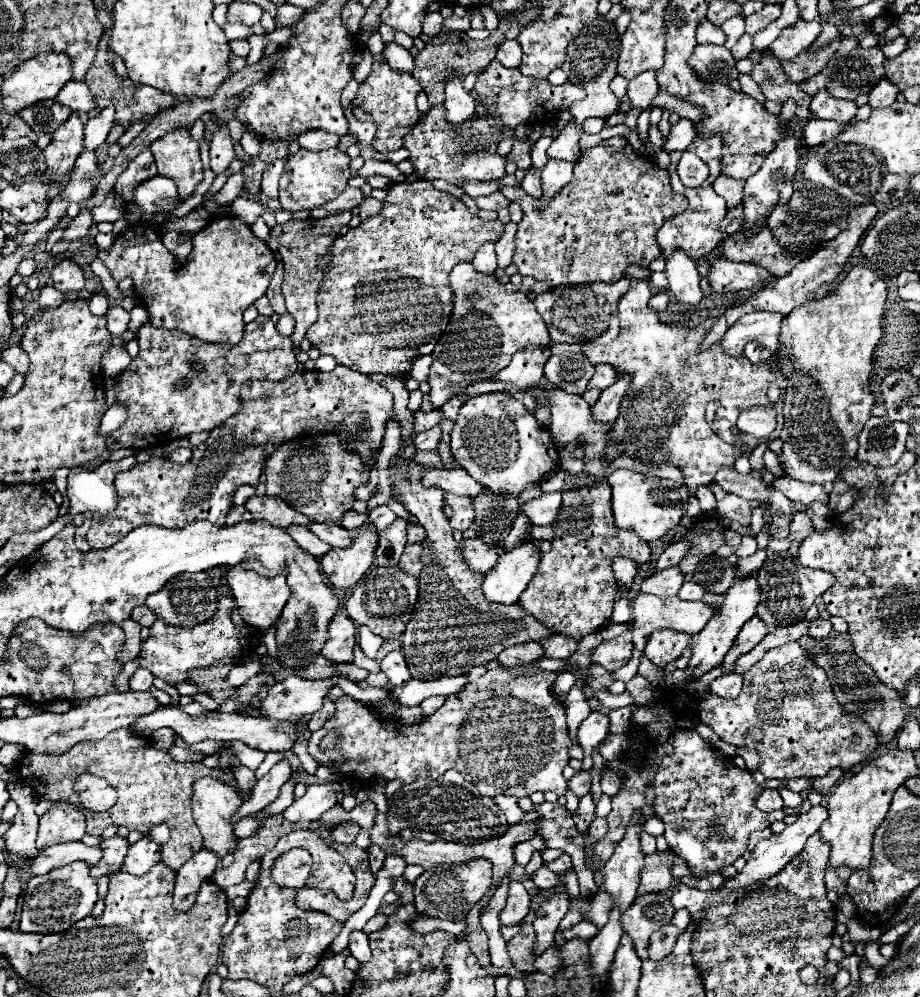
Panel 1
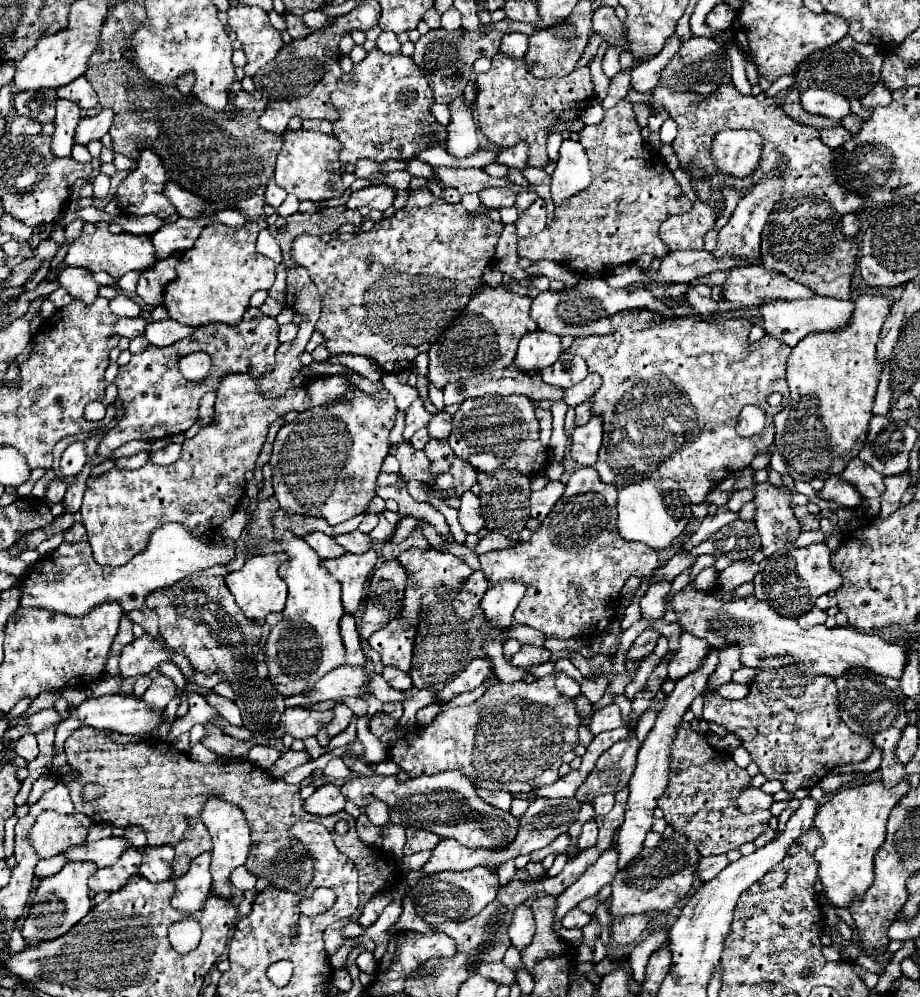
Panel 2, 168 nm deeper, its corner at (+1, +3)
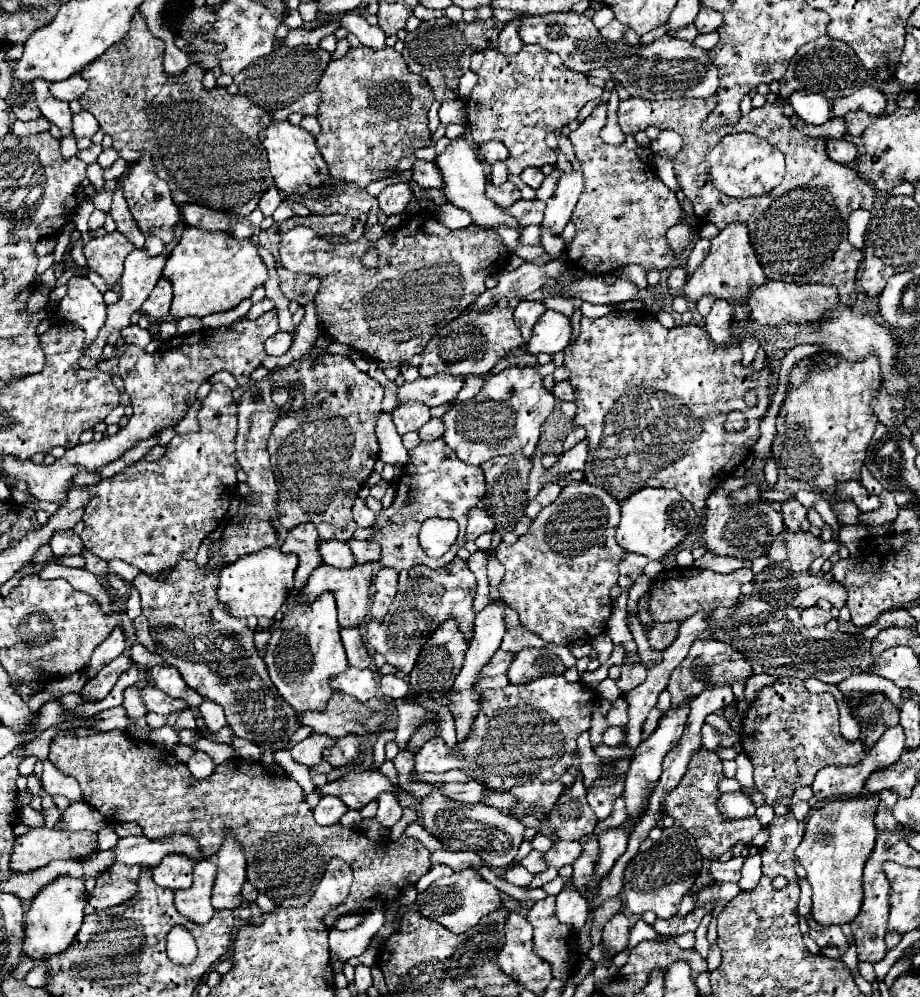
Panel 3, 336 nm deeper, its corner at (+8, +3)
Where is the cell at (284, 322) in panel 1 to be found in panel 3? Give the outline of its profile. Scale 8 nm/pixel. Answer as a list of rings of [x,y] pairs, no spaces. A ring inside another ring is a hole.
[[[278,332],[278,334],[274,334],[272,338],[266,340],[266,354],[282,356],[290,350],[290,346],[292,346],[292,336],[286,334],[286,332]]]

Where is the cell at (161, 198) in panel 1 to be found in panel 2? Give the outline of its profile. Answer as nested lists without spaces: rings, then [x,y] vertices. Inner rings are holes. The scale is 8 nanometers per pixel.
[[[167,180],[163,194],[175,206],[179,216],[185,216],[185,218],[197,218],[207,208],[207,202],[203,198],[191,194],[189,190],[183,190],[181,186],[175,186],[175,182],[171,180]]]

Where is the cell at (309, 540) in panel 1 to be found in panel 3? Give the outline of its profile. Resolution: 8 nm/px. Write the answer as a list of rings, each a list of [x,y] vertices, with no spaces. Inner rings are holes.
[[[328,540],[328,542],[320,542],[320,554],[324,564],[330,564],[334,568],[342,568],[348,570],[350,566],[356,564],[356,560],[352,558],[352,550],[346,542],[340,540]]]

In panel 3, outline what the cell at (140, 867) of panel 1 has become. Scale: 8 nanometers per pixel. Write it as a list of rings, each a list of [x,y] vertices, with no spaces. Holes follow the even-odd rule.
[[[166,856],[162,864],[154,866],[154,880],[158,886],[170,888],[170,890],[180,890],[192,886],[192,870],[194,870],[194,860],[188,856]]]

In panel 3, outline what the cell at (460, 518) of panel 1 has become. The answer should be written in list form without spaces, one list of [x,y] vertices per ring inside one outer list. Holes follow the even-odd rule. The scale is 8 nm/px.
[[[472,508],[468,514],[468,526],[466,526],[466,540],[476,540],[480,534],[494,532],[494,522],[482,508]]]

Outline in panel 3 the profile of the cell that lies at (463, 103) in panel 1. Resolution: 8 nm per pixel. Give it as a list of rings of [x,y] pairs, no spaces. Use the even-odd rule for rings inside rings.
[[[460,138],[460,140],[452,140],[448,144],[448,148],[436,158],[436,166],[444,178],[444,194],[446,194],[446,200],[458,208],[464,208],[472,214],[472,222],[478,224],[478,226],[484,226],[484,228],[496,228],[500,224],[504,226],[510,226],[510,228],[516,228],[522,232],[520,226],[516,226],[516,218],[510,218],[510,214],[496,206],[492,200],[486,198],[484,190],[486,190],[486,174],[484,174],[484,166],[482,162],[476,158],[476,152],[474,148],[468,144],[466,138]]]

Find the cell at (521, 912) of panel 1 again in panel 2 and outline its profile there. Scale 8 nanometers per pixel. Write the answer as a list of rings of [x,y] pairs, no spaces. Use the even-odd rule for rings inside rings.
[[[521,904],[513,912],[511,926],[509,926],[509,938],[511,938],[513,946],[517,950],[521,950],[521,948],[525,948],[531,942],[533,934],[535,934],[535,922],[533,922],[531,908],[527,904]]]

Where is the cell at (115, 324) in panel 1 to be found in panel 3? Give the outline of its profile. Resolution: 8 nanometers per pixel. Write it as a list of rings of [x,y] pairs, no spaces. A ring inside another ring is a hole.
[[[128,326],[122,330],[122,338],[126,344],[134,344],[134,346],[140,346],[140,348],[146,348],[152,340],[152,334],[140,326]]]

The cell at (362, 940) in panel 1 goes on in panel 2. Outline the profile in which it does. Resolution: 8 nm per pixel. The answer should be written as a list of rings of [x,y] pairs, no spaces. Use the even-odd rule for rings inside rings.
[[[363,950],[363,952],[357,956],[357,966],[359,966],[363,972],[369,972],[369,974],[373,974],[373,972],[375,972],[375,966],[377,966],[373,952],[367,952],[367,950]]]

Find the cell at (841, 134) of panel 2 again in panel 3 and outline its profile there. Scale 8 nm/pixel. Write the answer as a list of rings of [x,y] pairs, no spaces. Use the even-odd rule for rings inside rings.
[[[828,140],[828,156],[840,164],[852,164],[858,156],[858,150],[852,142],[846,140]]]

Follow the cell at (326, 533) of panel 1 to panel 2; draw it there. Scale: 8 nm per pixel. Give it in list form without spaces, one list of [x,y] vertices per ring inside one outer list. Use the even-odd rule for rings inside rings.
[[[359,530],[349,532],[349,534],[339,534],[339,536],[335,536],[335,540],[337,540],[347,552],[355,552],[355,554],[365,552],[365,550],[371,548],[371,538],[369,538],[369,534],[363,534],[363,532],[359,532]]]

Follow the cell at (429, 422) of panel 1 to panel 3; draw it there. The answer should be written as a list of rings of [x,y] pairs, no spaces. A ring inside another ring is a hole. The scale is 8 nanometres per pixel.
[[[408,402],[398,406],[392,416],[394,416],[394,426],[398,434],[404,436],[406,432],[420,430],[430,420],[430,408],[424,406],[422,402]]]

